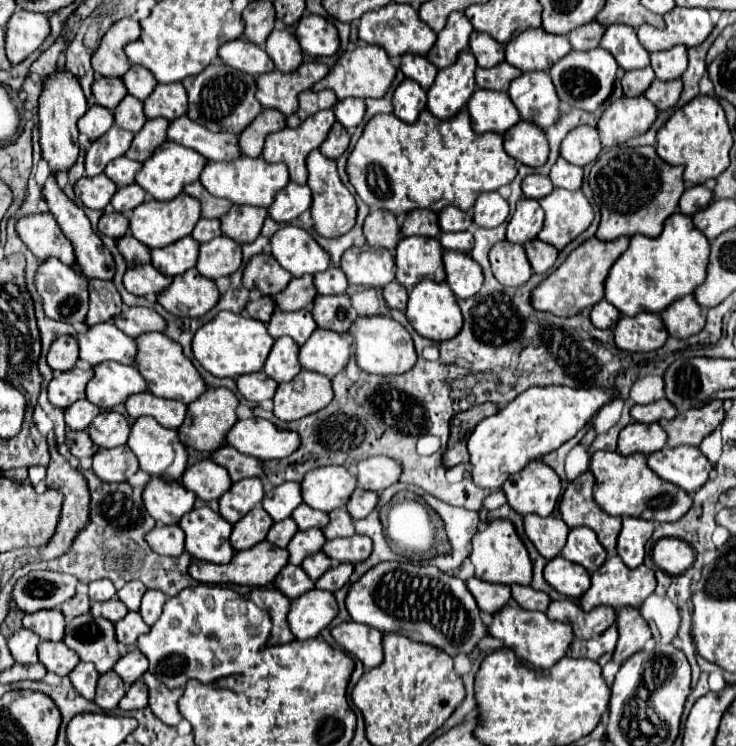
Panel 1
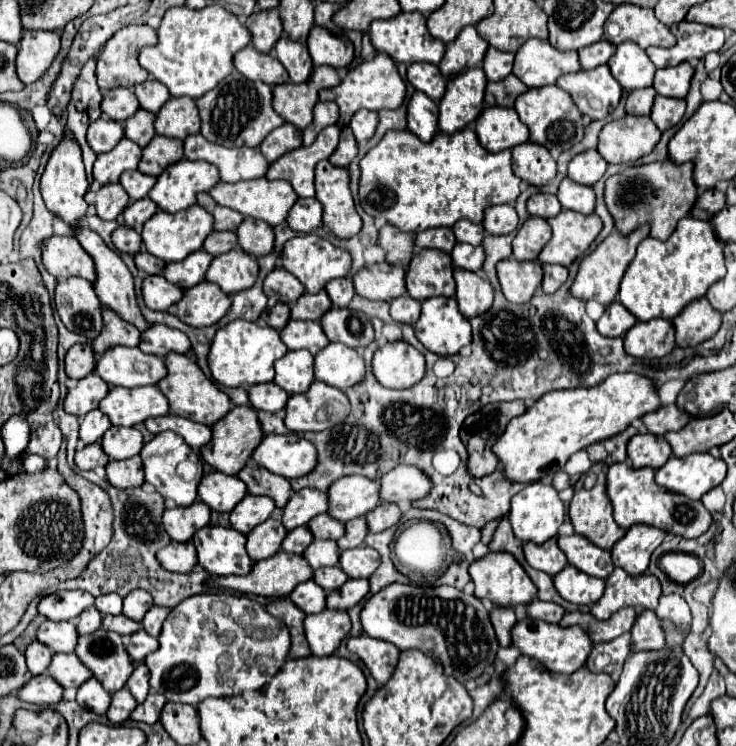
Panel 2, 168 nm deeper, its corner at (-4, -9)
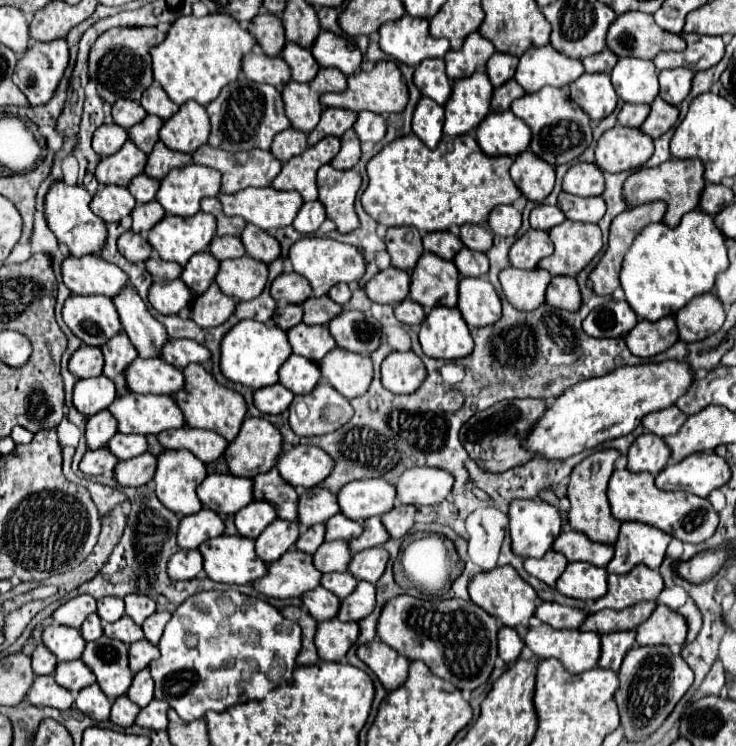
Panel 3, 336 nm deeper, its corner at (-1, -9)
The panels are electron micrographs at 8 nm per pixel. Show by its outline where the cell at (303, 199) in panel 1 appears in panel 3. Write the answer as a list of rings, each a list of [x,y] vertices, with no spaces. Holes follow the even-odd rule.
[[[313,201],[313,203],[305,203],[305,205],[299,209],[299,215],[295,217],[293,227],[295,227],[299,233],[309,235],[309,233],[317,231],[323,221],[325,221],[325,207],[323,207],[319,201]]]

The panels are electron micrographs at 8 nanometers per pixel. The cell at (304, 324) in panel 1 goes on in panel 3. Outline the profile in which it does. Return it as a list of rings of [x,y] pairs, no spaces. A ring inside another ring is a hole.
[[[299,323],[287,331],[289,343],[293,347],[295,355],[301,355],[305,359],[311,359],[319,363],[329,351],[337,347],[335,339],[331,337],[327,325],[305,325]]]

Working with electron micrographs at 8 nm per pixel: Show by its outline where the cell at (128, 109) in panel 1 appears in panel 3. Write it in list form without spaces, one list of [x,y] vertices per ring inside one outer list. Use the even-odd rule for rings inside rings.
[[[147,115],[141,123],[137,123],[135,127],[129,129],[129,139],[147,155],[153,151],[155,143],[159,141],[159,129],[163,125],[163,119],[155,117],[155,115]]]

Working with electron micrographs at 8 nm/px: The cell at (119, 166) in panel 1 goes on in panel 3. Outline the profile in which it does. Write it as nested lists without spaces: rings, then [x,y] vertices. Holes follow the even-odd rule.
[[[137,175],[131,183],[129,183],[129,191],[131,191],[131,195],[137,199],[137,203],[149,203],[149,201],[153,201],[155,199],[155,193],[159,191],[159,181],[157,179],[153,179],[153,177],[149,177],[149,175]]]

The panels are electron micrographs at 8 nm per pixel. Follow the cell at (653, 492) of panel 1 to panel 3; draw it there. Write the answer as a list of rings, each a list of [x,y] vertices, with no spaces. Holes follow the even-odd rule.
[[[627,469],[613,471],[609,481],[609,503],[611,511],[619,521],[639,521],[653,525],[671,537],[681,539],[683,543],[703,543],[707,541],[719,523],[717,511],[711,507],[707,499],[687,495],[685,491],[661,491],[655,487],[655,479],[651,473],[631,473]]]

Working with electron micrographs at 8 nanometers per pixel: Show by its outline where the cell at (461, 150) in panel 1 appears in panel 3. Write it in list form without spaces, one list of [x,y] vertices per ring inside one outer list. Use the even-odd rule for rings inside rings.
[[[407,135],[403,139],[395,139],[395,143],[389,143],[383,147],[367,165],[369,173],[369,187],[365,189],[361,203],[363,209],[381,225],[385,227],[417,227],[423,233],[431,231],[453,231],[461,225],[475,223],[483,225],[497,205],[513,203],[521,197],[521,191],[515,187],[515,183],[509,177],[507,167],[511,167],[511,157],[487,157],[479,149],[477,141],[471,135],[459,135],[455,139],[443,137],[435,151],[427,149],[423,141],[419,141],[417,135]]]

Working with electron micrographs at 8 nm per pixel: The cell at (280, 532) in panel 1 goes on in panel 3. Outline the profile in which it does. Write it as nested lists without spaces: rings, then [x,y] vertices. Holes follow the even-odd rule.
[[[317,523],[299,537],[299,543],[295,543],[295,547],[305,553],[315,553],[323,541],[325,541],[325,525]]]

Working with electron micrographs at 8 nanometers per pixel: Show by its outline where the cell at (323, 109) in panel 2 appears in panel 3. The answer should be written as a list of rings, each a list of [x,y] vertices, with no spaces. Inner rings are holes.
[[[325,107],[319,125],[309,133],[307,143],[315,145],[319,143],[323,137],[333,135],[333,137],[341,137],[347,129],[353,127],[357,119],[357,113],[347,111],[347,109],[335,109],[335,107]]]

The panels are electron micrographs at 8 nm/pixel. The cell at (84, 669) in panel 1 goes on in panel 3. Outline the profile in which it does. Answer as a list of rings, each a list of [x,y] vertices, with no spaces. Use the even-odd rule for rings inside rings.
[[[95,683],[91,687],[85,687],[79,691],[77,699],[75,699],[75,707],[79,711],[83,711],[87,717],[91,717],[93,721],[107,721],[109,719],[109,711],[111,711],[111,701],[107,699],[107,695],[103,695],[101,687]]]

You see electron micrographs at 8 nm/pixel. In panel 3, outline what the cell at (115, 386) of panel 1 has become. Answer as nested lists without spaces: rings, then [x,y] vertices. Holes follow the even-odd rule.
[[[135,395],[115,399],[109,411],[119,421],[121,433],[159,435],[167,429],[181,429],[187,425],[183,411],[169,395]]]

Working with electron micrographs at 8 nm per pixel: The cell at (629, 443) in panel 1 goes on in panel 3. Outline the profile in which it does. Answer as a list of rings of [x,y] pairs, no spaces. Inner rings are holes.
[[[643,433],[641,437],[637,437],[627,453],[629,463],[627,469],[633,473],[651,473],[651,475],[659,475],[671,457],[669,447],[665,445],[665,441],[653,433]]]

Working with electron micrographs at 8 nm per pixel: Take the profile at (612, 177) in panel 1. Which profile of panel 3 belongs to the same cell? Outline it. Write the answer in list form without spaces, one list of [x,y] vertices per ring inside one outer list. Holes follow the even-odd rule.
[[[677,159],[677,161],[665,161],[659,167],[651,167],[651,169],[643,167],[629,175],[629,179],[623,185],[623,193],[625,193],[627,201],[631,201],[633,205],[647,203],[647,201],[665,201],[667,213],[665,213],[663,223],[667,223],[669,227],[675,227],[675,225],[679,225],[681,217],[687,211],[691,211],[699,205],[699,197],[705,187],[703,171],[705,171],[705,167],[699,159]]]

